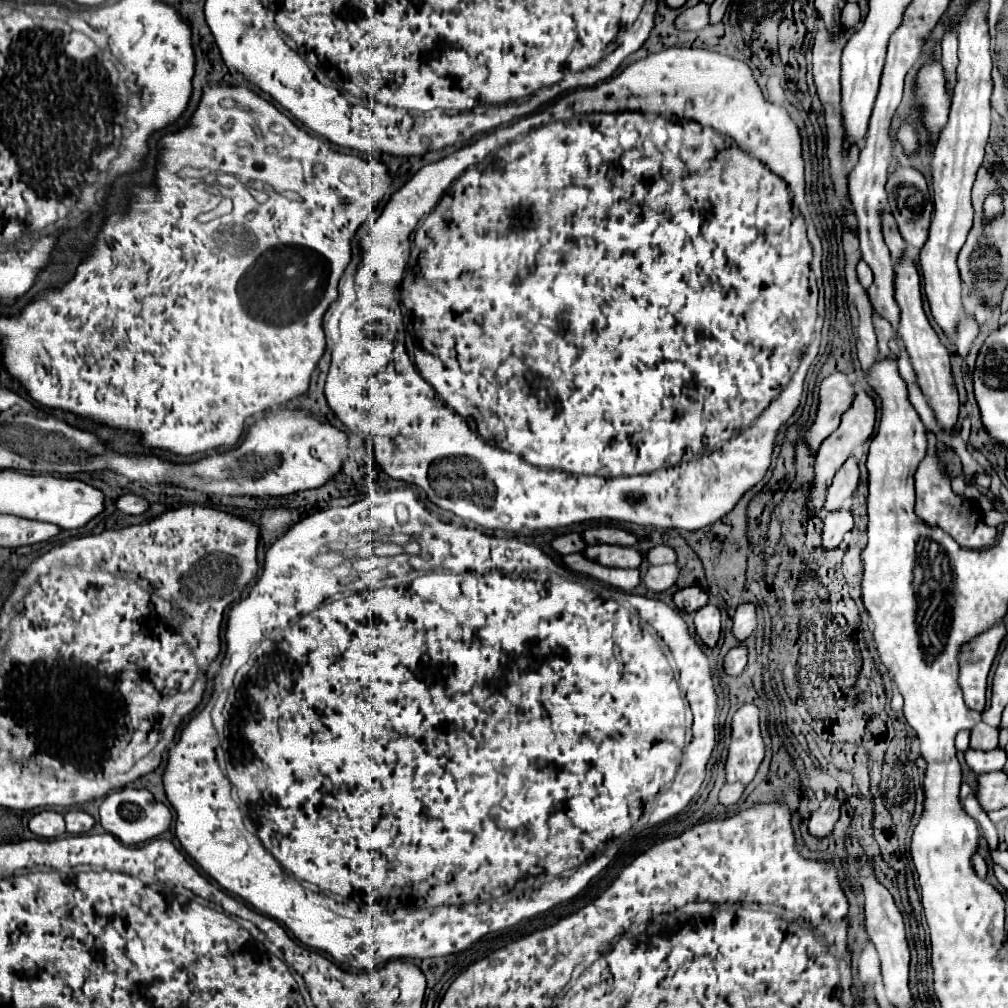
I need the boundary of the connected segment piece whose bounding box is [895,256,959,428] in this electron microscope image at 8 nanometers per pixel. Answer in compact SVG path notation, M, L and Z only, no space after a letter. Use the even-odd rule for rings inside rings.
M903 256L899 264L895 264L897 270L897 280L895 280L895 300L901 308L901 322L899 322L899 332L903 336L909 360L917 372L919 386L925 396L929 396L929 406L935 412L937 422L943 428L953 428L959 416L959 398L957 390L951 378L951 366L949 366L949 352L941 344L939 336L931 328L925 312L923 312L923 300L921 300L921 278L917 272L917 266L913 260Z

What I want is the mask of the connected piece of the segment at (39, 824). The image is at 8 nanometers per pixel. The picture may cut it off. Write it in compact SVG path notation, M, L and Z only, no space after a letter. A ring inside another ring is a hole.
M43 810L29 820L29 830L41 838L59 838L65 834L65 820L61 812Z

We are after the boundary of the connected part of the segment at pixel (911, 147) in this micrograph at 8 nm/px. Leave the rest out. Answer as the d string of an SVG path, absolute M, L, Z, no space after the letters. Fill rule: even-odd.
M905 122L899 130L897 130L897 138L901 144L905 144L905 152L907 154L913 154L917 152L919 148L919 134L917 134L917 128L909 122Z

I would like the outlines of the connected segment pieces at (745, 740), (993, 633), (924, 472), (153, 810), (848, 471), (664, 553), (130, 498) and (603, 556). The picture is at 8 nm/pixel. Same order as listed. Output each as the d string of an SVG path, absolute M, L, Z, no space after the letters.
M755 704L741 706L733 716L733 734L729 758L725 764L727 782L749 784L765 758L765 744L759 728L759 708Z
M999 622L995 624L995 628L989 628L987 632L983 632L979 640L973 640L971 644L967 644L967 648L963 648L959 684L963 688L967 706L977 712L983 712L985 708L987 674L991 670L993 658L1005 634L1007 634L1007 628L1003 622Z
M931 432L927 434L927 438L929 438L929 450L927 450L927 456L925 456L923 464L919 464L919 470L915 474L915 490L917 490L915 512L917 512L917 516L921 516L931 526L943 528L945 532L949 532L965 548L985 548L985 546L991 546L995 542L997 530L985 526L985 522L981 518L981 510L975 508L971 500L967 500L965 496L957 496L951 490L951 482L949 482L947 474L943 472L943 466L939 464L937 456L935 456L937 438Z
M121 788L117 792L107 794L99 806L99 814L101 814L101 826L109 834L113 834L115 838L119 838L123 844L129 844L129 846L157 838L171 824L171 810L163 802L157 802L153 798L153 794L149 790L143 790L143 788L141 790Z
M849 458L839 472L835 474L831 486L827 488L827 498L825 498L825 510L839 510L843 504L853 496L859 484L859 466L855 458Z
M655 546L647 552L647 560L651 564L669 564L669 562L675 562L677 556L675 556L675 550L671 546Z
M125 494L117 500L117 508L125 514L143 514L149 510L149 502L141 496L133 496L133 494Z
M609 544L587 546L583 554L603 566L615 568L639 568L643 562L643 554L631 546L609 546Z

